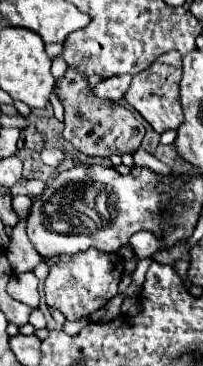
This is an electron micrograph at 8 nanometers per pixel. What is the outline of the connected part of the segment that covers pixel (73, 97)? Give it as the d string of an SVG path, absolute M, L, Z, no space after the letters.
M68 68L64 80L56 82L56 92L66 110L64 138L74 148L78 148L88 156L112 156L112 154L122 156L126 152L134 154L140 148L140 142L144 138L144 126L134 118L130 110L122 106L110 106L114 102L96 100L96 96L92 96L90 92L86 76L80 76L80 72Z

